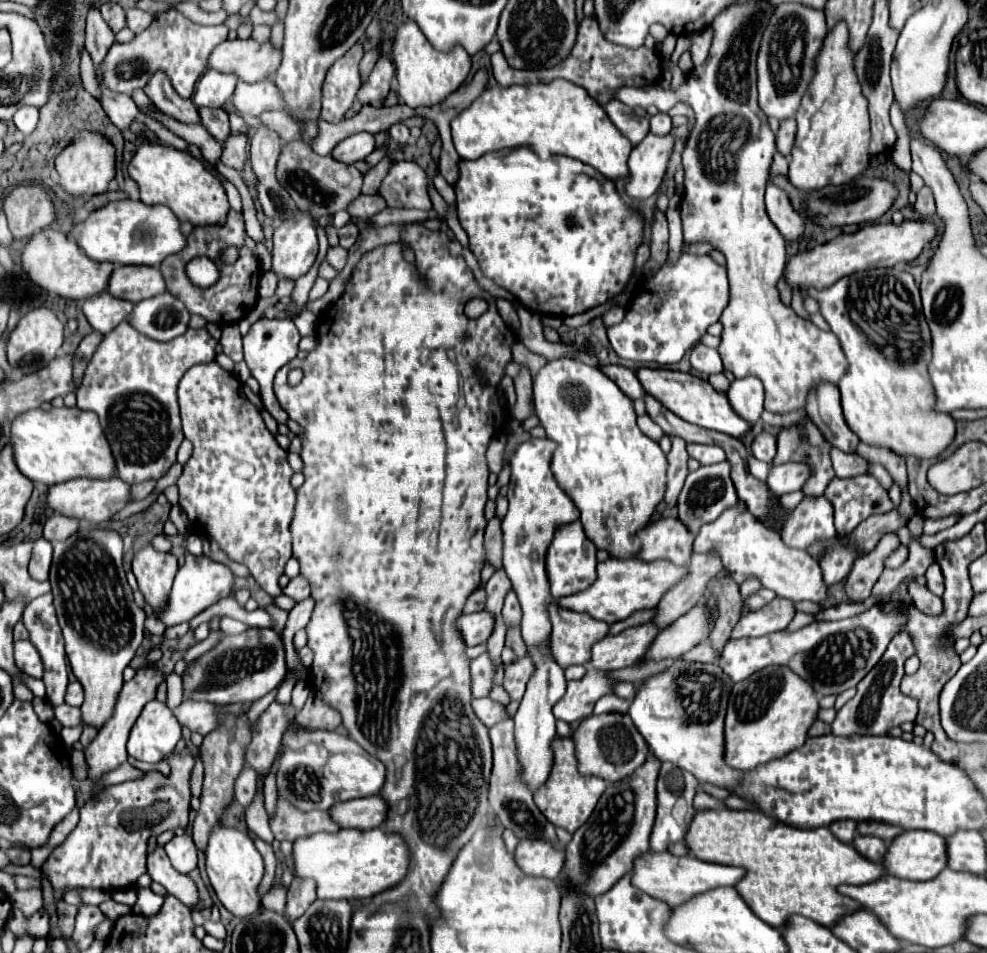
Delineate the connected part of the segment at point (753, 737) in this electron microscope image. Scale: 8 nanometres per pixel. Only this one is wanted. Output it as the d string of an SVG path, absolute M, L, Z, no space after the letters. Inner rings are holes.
M769 666L737 682L725 716L725 764L739 772L751 772L759 764L767 764L801 748L817 708L819 704L813 688L795 676L795 672L789 672L789 668Z

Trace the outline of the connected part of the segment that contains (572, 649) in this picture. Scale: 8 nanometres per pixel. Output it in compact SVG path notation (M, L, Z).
M555 602L547 606L547 612L553 626L547 644L553 660L561 668L567 668L571 664L587 664L591 644L607 636L609 624L595 620L585 612L561 608Z

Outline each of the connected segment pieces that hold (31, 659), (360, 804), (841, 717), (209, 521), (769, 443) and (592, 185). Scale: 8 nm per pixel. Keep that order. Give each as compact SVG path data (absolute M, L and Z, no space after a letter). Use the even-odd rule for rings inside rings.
M29 640L15 642L15 664L31 678L43 678L43 660Z
M365 796L349 802L335 804L329 808L329 814L341 828L363 828L371 830L383 826L389 816L389 806L381 796Z
M899 632L893 636L889 648L885 650L883 658L877 662L877 666L857 684L857 694L837 712L831 730L835 736L849 738L853 734L889 734L891 728L901 726L903 722L915 722L917 716L917 700L903 696L899 690L901 676L903 676L903 664L909 656L915 654L913 644L909 644L909 636L905 632Z
M215 360L195 364L189 368L179 382L179 406L183 420L183 434L193 442L193 454L183 466L183 474L177 480L179 506L189 516L195 528L205 530L213 536L229 560L249 568L257 584L271 596L283 594L279 576L283 574L285 562L291 558L291 520L295 512L295 490L291 486L293 470L287 462L287 452L277 444L273 434L265 428L259 410L245 398L241 382L221 368Z
M761 432L753 444L751 444L751 454L761 460L761 462L767 462L771 464L773 458L775 458L775 452L777 452L777 446L775 446L775 436L769 434L769 432Z
M527 146L521 148L509 148L509 150L497 150L489 152L477 160L461 160L459 162L459 180L455 184L455 194L457 194L457 212L459 212L459 222L463 230L469 236L469 250L475 254L479 260L479 266L485 276L489 276L497 286L509 290L527 310L537 312L541 316L553 314L553 316L573 316L587 312L595 306L601 306L607 302L607 298L619 294L627 280L631 278L633 272L633 256L637 246L641 244L641 232L643 232L643 220L637 212L633 212L627 204L623 204L621 196L615 190L613 180L605 178L601 172L595 168L567 156L559 156L553 152L535 152Z

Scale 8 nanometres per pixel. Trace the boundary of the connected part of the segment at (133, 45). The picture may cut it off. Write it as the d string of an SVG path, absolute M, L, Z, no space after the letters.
M169 8L165 12L157 12L147 30L137 34L131 42L119 44L113 42L109 54L103 62L103 82L113 92L133 94L135 90L143 90L153 74L163 72L171 80L175 92L183 98L191 98L195 82L205 72L205 60L209 52L227 40L227 26L201 26L193 24L179 10Z

